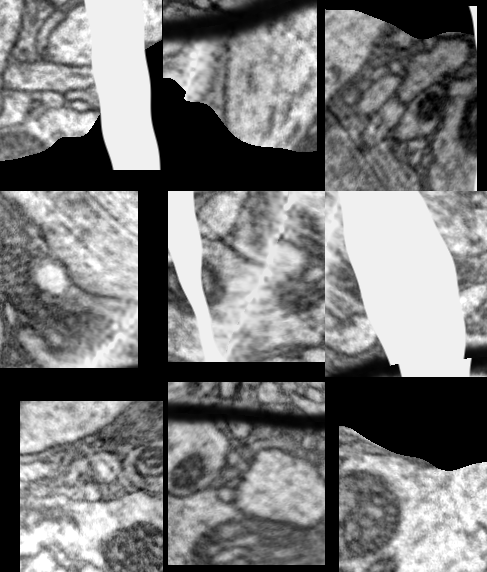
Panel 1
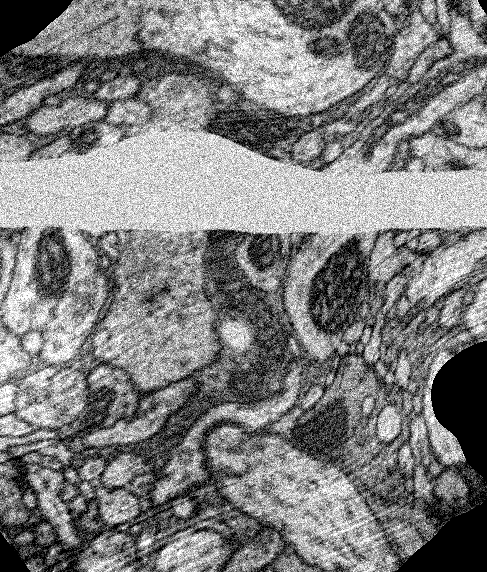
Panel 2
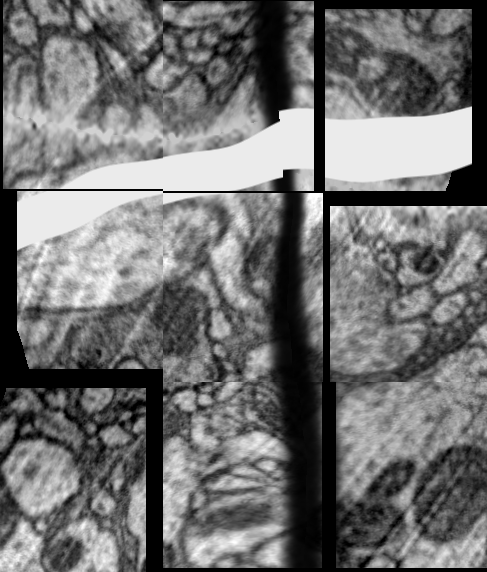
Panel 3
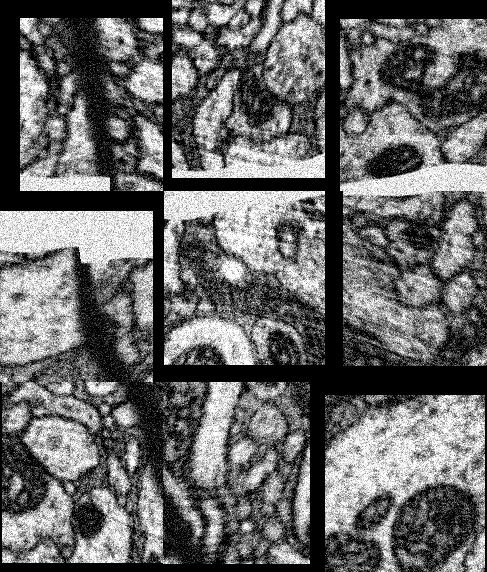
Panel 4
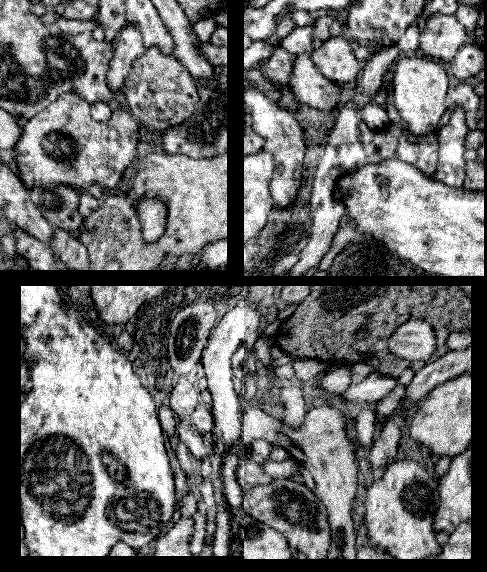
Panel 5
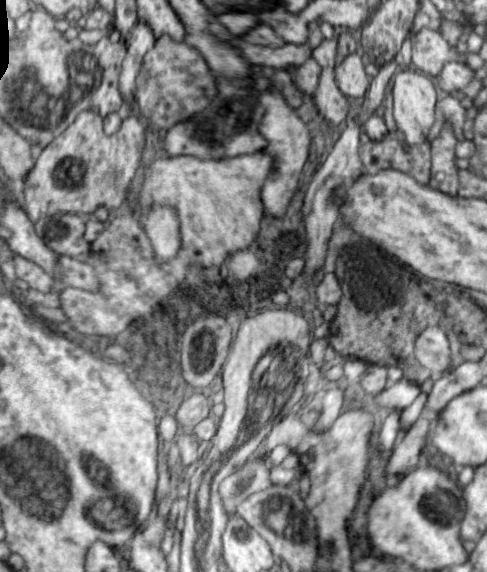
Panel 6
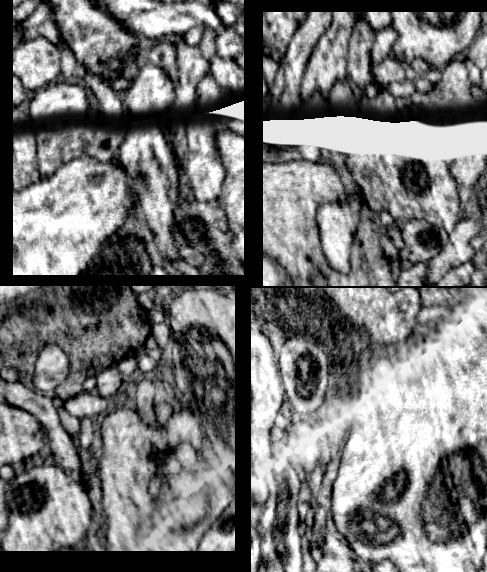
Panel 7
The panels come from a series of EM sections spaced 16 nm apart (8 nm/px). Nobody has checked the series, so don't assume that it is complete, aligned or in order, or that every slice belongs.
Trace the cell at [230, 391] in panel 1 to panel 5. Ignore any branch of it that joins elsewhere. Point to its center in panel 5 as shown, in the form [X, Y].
[283, 470]

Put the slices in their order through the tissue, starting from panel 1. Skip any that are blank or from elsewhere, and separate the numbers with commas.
1, 2, 3, 4, 5, 6, 7

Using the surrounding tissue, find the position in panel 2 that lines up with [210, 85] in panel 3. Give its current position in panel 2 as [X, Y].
[105, 465]

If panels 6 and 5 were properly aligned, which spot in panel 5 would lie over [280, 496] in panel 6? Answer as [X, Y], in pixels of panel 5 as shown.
[287, 487]

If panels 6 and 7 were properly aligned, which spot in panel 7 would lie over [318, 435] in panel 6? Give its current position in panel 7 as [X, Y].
[151, 431]

